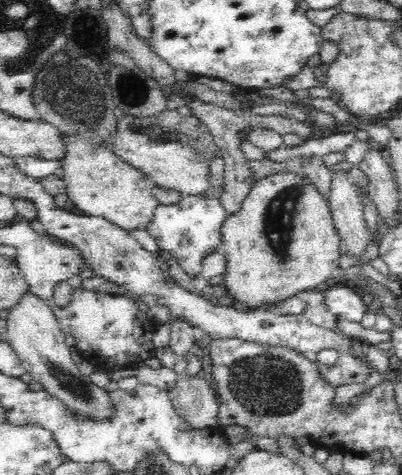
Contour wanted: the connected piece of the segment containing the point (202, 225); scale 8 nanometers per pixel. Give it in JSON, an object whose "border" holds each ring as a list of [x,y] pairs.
{"border":[[[215,158],[208,164],[210,186],[191,199],[186,199],[180,205],[162,205],[157,207],[153,222],[148,230],[149,235],[157,240],[157,245],[164,251],[171,253],[173,259],[181,265],[181,269],[197,280],[203,259],[220,251],[222,245],[222,226],[227,214],[221,204],[221,195],[224,193],[224,169],[222,158]]]}

